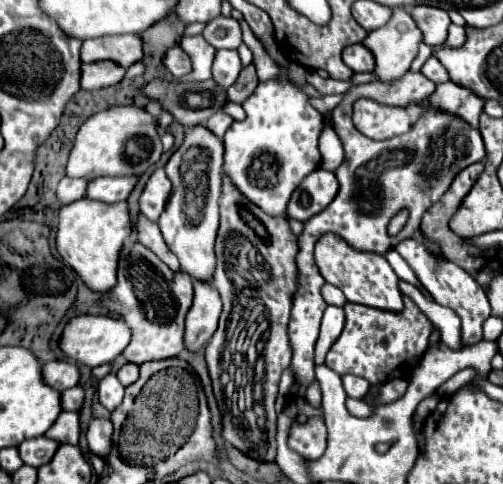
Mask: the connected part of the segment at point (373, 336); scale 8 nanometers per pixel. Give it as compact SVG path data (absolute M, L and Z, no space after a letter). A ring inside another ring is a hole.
M404 298L402 312L384 312L360 304L346 302L346 326L326 356L326 366L338 374L354 374L366 378L372 386L394 378L408 378L416 362L420 362L432 334L432 322L416 310L414 302Z

